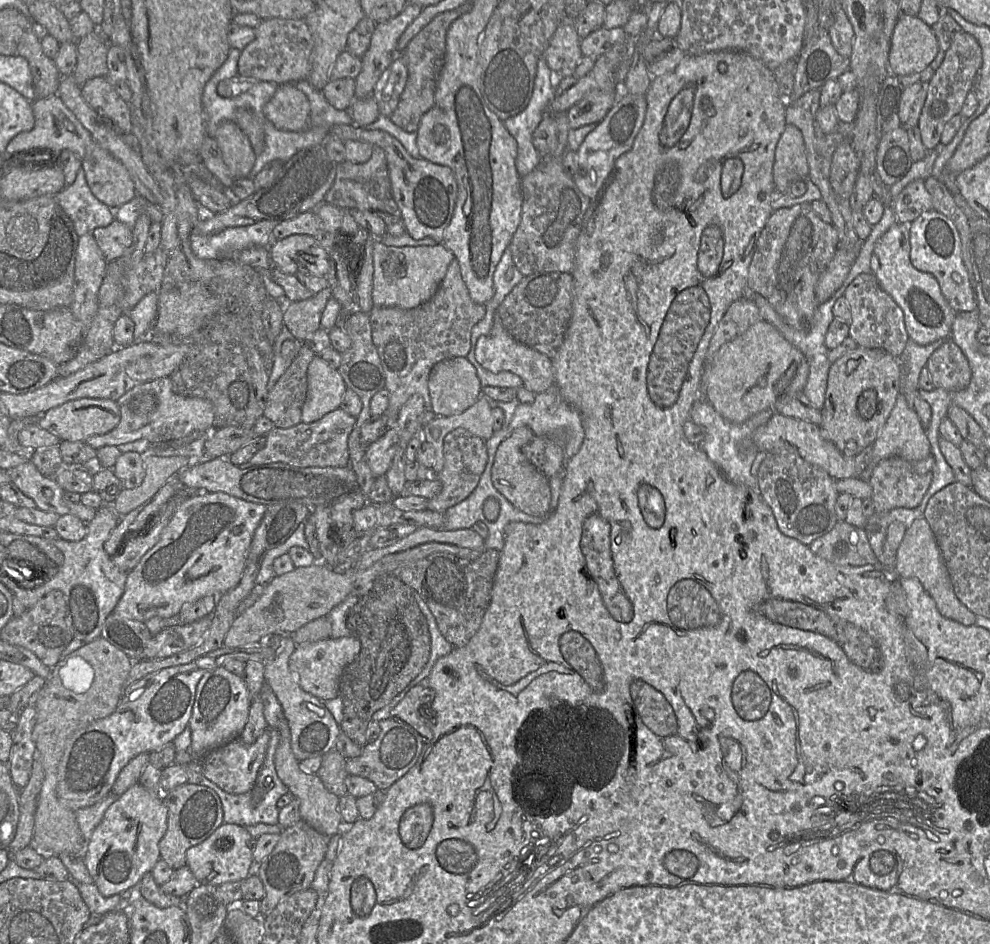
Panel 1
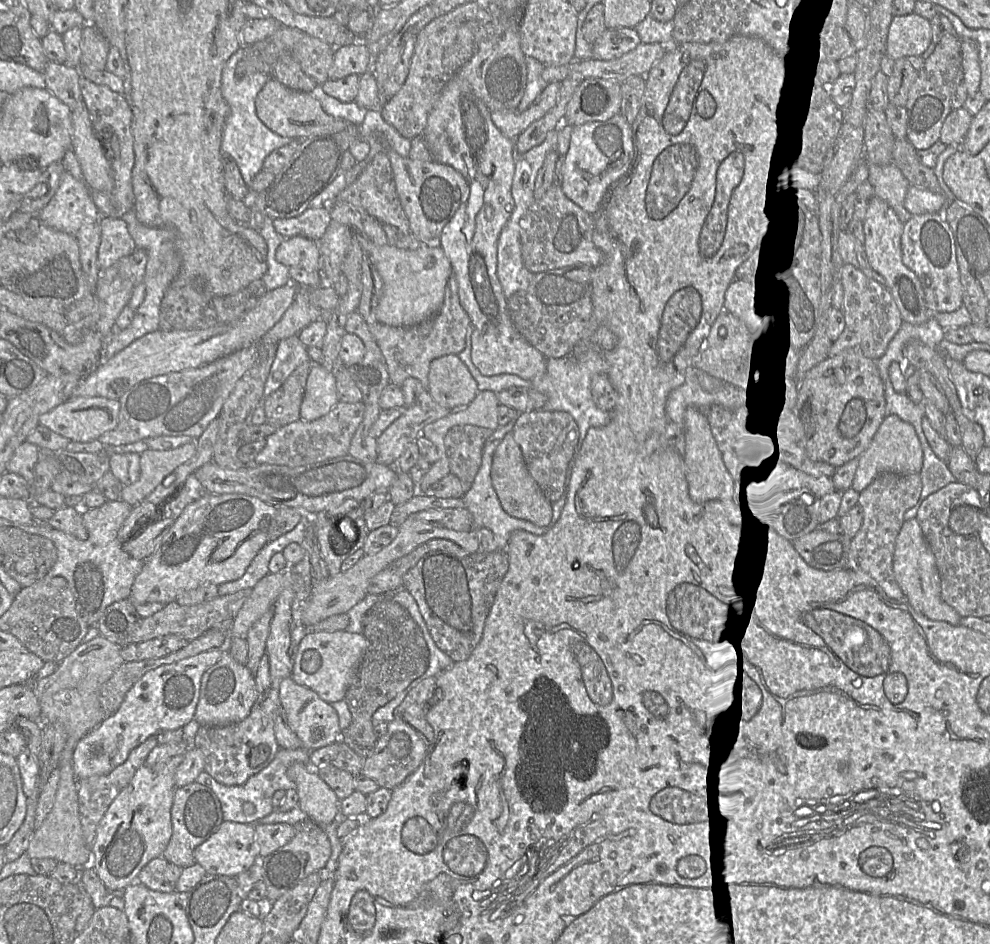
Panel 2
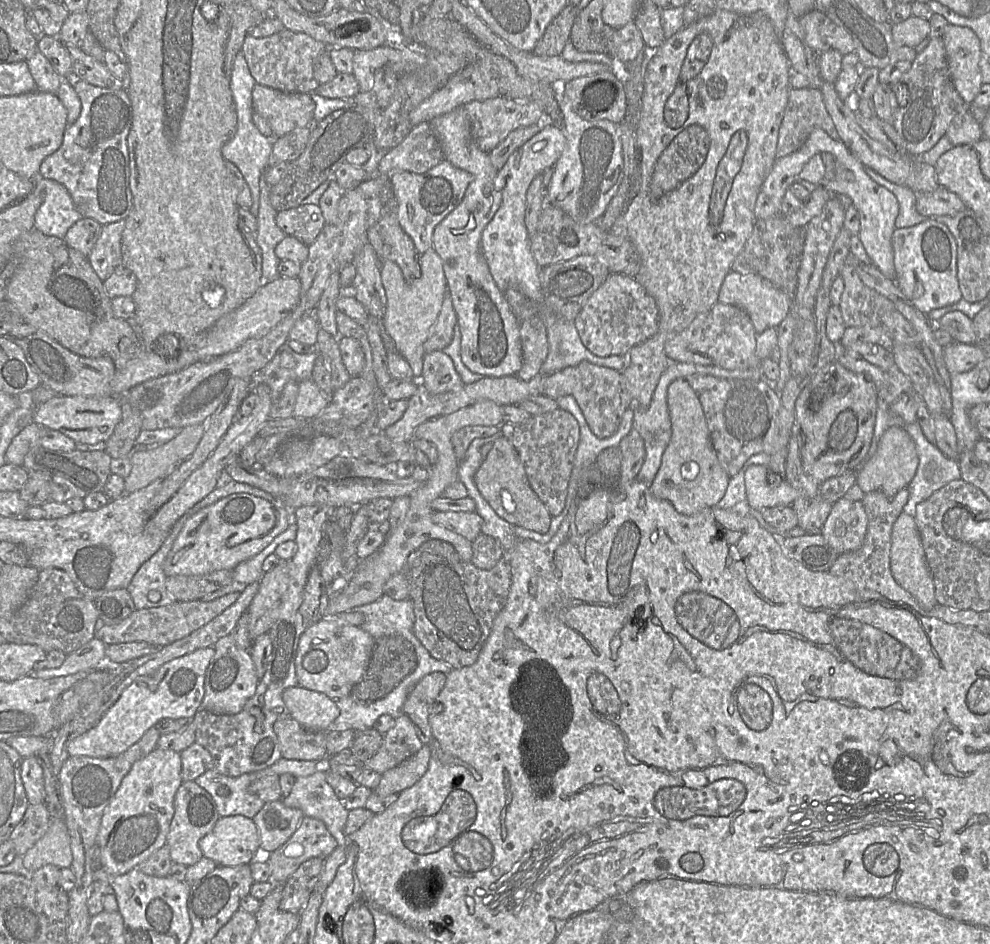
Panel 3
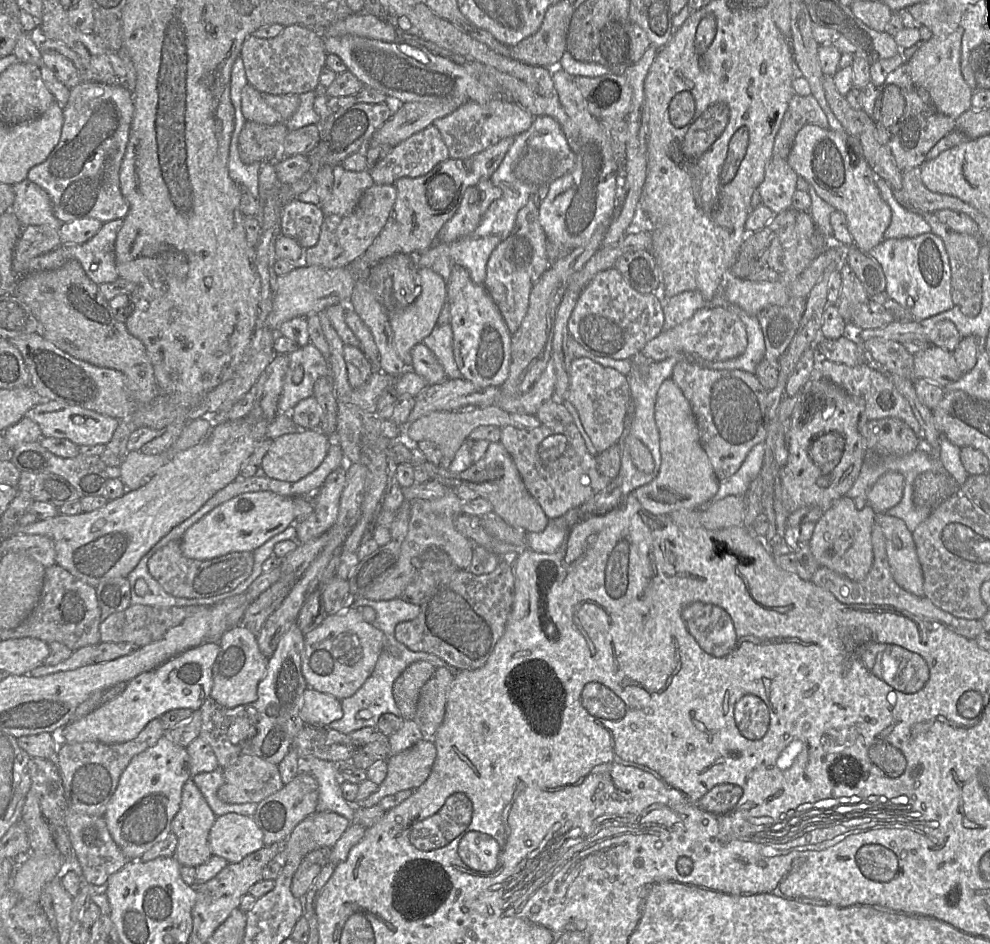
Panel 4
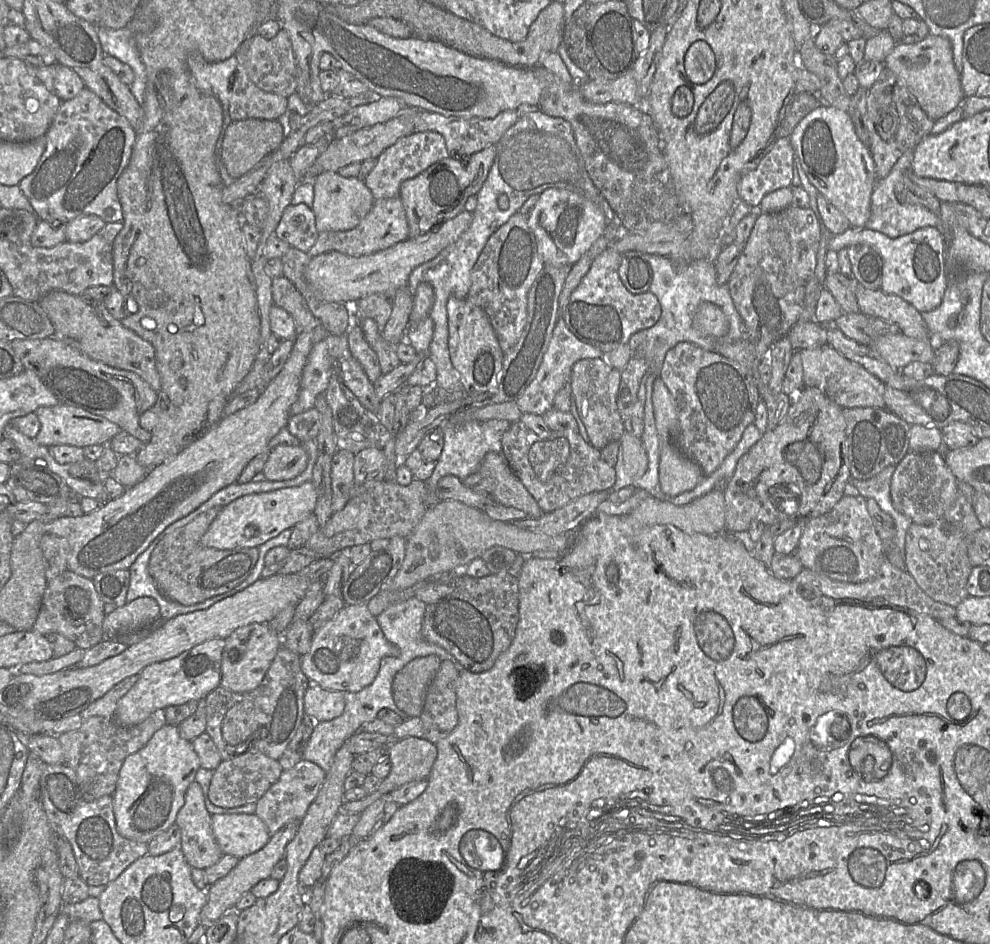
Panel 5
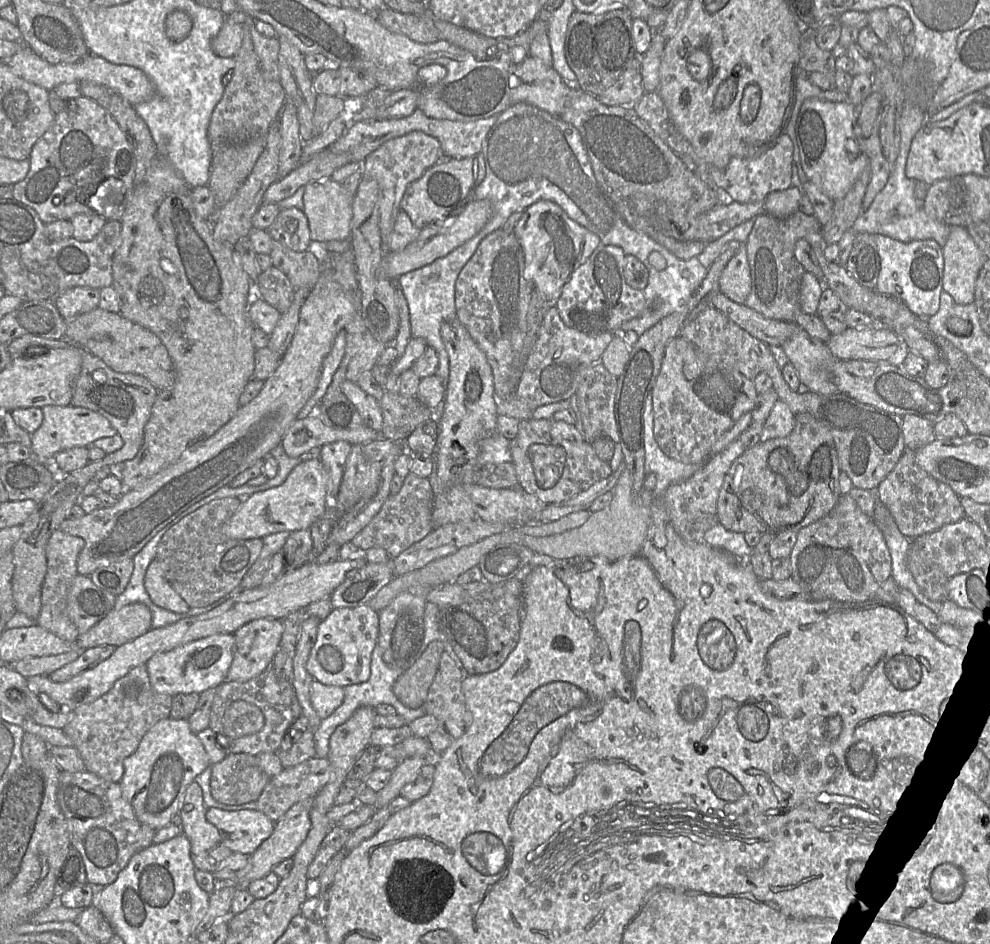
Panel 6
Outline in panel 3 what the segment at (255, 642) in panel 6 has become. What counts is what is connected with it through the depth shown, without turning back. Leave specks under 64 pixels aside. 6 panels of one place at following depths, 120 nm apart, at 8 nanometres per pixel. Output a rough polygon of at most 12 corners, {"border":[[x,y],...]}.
{"border":[[230,634],[213,647],[201,708],[238,714],[260,680]]}

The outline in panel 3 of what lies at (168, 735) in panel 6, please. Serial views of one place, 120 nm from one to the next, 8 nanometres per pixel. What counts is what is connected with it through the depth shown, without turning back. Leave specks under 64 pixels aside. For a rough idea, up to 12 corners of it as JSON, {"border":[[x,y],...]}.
{"border":[[181,755],[132,766],[97,835],[101,867],[131,871],[167,843]]}

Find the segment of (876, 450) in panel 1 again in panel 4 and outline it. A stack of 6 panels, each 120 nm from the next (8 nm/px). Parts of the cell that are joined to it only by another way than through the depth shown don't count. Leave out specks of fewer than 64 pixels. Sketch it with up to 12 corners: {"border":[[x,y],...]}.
{"border":[[885,472],[870,486],[867,503],[876,513],[899,501],[904,477]]}

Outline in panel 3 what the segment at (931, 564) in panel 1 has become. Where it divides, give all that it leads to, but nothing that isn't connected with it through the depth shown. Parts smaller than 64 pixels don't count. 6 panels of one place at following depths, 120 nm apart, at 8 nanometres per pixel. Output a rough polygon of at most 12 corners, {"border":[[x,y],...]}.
{"border":[[915,519],[892,527],[895,581],[924,609],[937,604]]}

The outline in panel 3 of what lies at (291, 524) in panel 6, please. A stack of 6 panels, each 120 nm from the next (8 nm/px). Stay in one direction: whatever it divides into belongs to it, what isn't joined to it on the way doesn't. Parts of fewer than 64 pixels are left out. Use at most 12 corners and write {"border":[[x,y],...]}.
{"border":[[249,493],[187,519],[168,577],[234,570],[292,522]]}

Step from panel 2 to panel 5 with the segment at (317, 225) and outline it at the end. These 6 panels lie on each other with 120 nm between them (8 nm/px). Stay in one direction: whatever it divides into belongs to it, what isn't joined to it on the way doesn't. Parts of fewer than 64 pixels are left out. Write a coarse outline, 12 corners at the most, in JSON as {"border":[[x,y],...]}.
{"border":[[290,204],[274,235],[307,253],[318,237],[312,209]]}

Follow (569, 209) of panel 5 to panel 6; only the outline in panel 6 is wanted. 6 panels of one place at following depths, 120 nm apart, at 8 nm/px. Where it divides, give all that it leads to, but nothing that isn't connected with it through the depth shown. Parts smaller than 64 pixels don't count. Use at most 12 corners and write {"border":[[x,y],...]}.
{"border":[[539,200],[513,228],[525,278],[553,303],[600,244]]}

